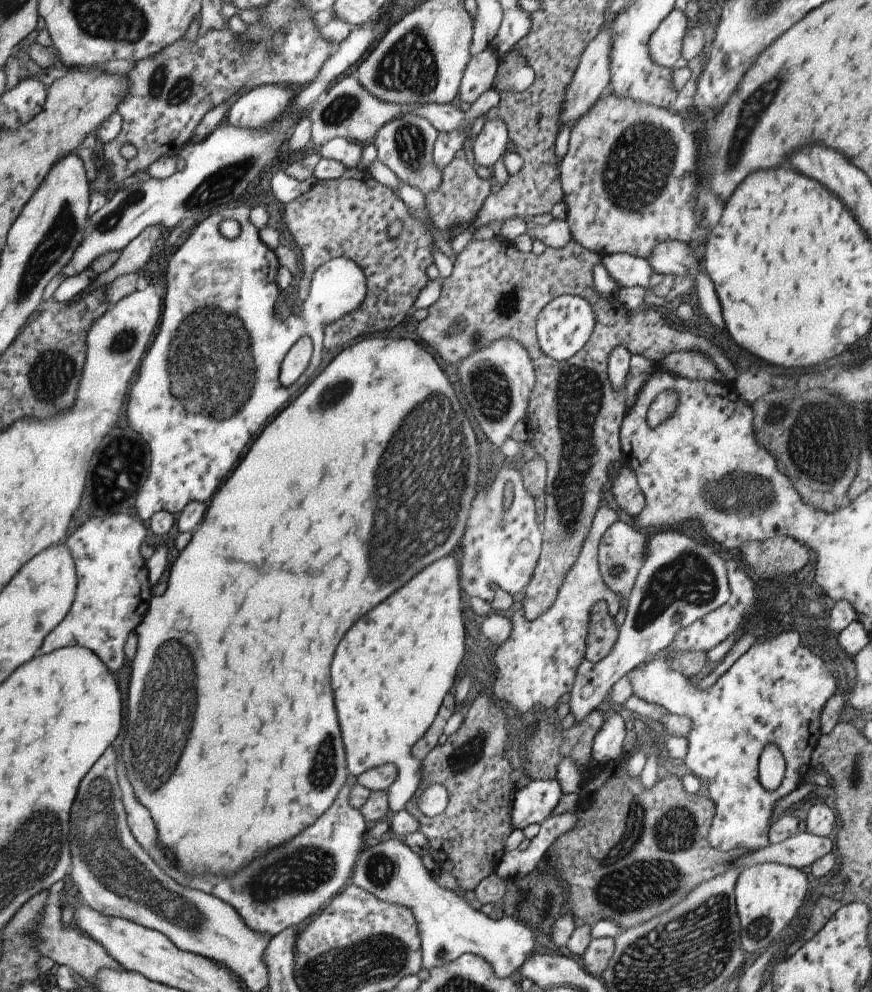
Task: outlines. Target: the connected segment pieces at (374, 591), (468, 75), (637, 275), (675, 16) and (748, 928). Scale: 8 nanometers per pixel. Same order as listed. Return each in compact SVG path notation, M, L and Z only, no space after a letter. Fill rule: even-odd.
M366 337L358 343L353 343L345 347L332 362L322 368L312 380L312 384L308 388L303 388L298 398L294 398L288 406L262 430L262 434L254 440L254 444L249 446L239 463L234 467L234 470L229 474L229 477L220 488L214 493L211 501L207 505L206 514L199 524L199 527L194 531L190 542L180 551L179 556L174 561L170 574L168 574L168 582L166 590L162 596L153 596L150 599L148 610L142 618L142 622L135 628L138 642L136 644L136 656L132 660L132 680L128 686L128 720L126 720L126 736L124 736L124 744L122 744L122 760L126 762L128 768L128 778L130 784L134 788L134 794L138 796L140 804L148 809L154 826L158 831L158 844L160 848L166 852L164 858L170 862L170 868L178 868L184 874L190 876L204 876L204 874L214 874L214 876L228 876L238 872L240 868L244 868L244 864L248 864L252 858L268 852L274 846L280 846L282 842L294 838L294 834L302 832L304 828L308 828L308 824L312 826L315 820L318 820L336 800L336 796L340 792L340 788L346 785L346 780L349 773L346 770L346 758L344 758L344 746L342 746L342 738L340 738L340 728L338 728L338 718L336 718L336 708L334 708L334 690L330 684L330 662L334 656L334 650L338 646L338 642L342 640L342 636L348 632L348 628L352 626L352 622L360 620L366 612L370 612L374 606L378 606L382 600L386 600L394 590L402 588L412 576L416 576L420 570L424 570L428 564L432 564L435 560L450 554L455 554L460 543L460 538L464 534L464 526L472 508L472 498L478 490L478 472L480 472L480 458L478 458L478 442L476 442L476 432L466 416L466 412L462 410L456 392L452 388L452 384L448 382L446 374L440 370L436 358L424 350L424 345L418 344L411 339L392 339L392 338L371 338ZM330 400L338 400L336 406L330 406ZM374 512L376 512L376 536L378 534L392 534L386 540L382 540L380 544L376 544L376 554L374 554ZM194 688L196 688L196 708L192 714L192 698L194 698Z
M489 46L471 56L460 82L457 102L474 104L484 92L493 88L499 61L496 49Z
M626 252L604 254L602 263L607 268L610 278L619 287L642 286L645 289L651 288L650 278L652 278L652 274L656 274L646 259L626 254Z
M674 8L650 37L650 58L664 68L672 68L680 59L684 36L688 32L686 14Z
M764 863L744 869L734 888L738 918L740 921L740 944L745 952L766 950L770 945L784 940L790 931L790 922L798 914L808 894L808 876L803 870L780 863Z

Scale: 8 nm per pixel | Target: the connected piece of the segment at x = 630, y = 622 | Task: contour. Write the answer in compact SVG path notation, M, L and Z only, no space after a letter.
M680 529L649 532L646 560L638 572L632 594L624 605L626 617L619 630L616 644L612 646L608 656L600 662L592 664L584 659L578 668L578 674L570 691L570 700L568 700L570 714L574 716L574 724L586 720L586 716L590 716L590 712L598 708L602 700L610 694L612 685L616 684L624 674L628 674L638 664L646 662L650 656L658 654L660 650L664 650L674 640L678 630L706 616L709 612L715 611L718 607L726 605L730 598L730 588L728 587L728 572L724 564L726 564L725 560L722 560L716 552L712 552L706 546L682 534Z

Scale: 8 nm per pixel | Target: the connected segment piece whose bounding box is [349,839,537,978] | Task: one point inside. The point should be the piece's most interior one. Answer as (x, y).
(449, 927)

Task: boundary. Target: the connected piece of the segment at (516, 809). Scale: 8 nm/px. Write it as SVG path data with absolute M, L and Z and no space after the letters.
M532 775L527 786L515 792L511 810L513 827L523 829L535 822L542 824L554 812L562 795L562 787L555 776Z

